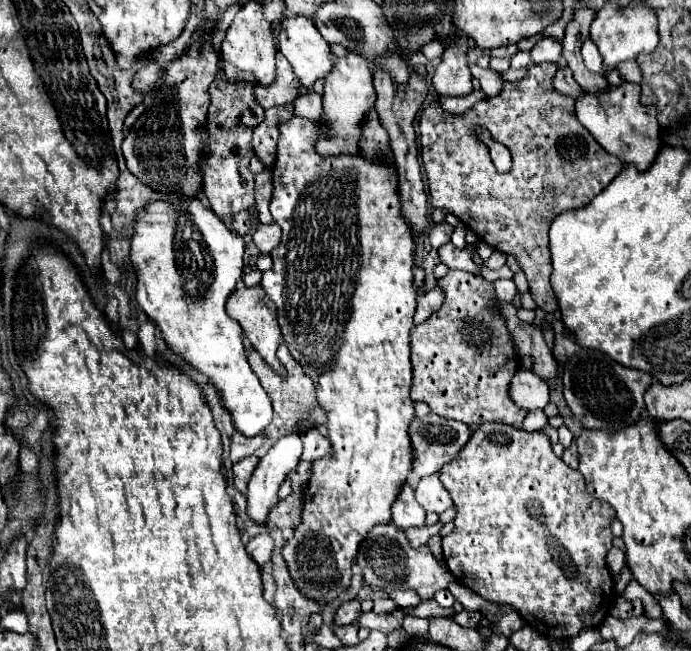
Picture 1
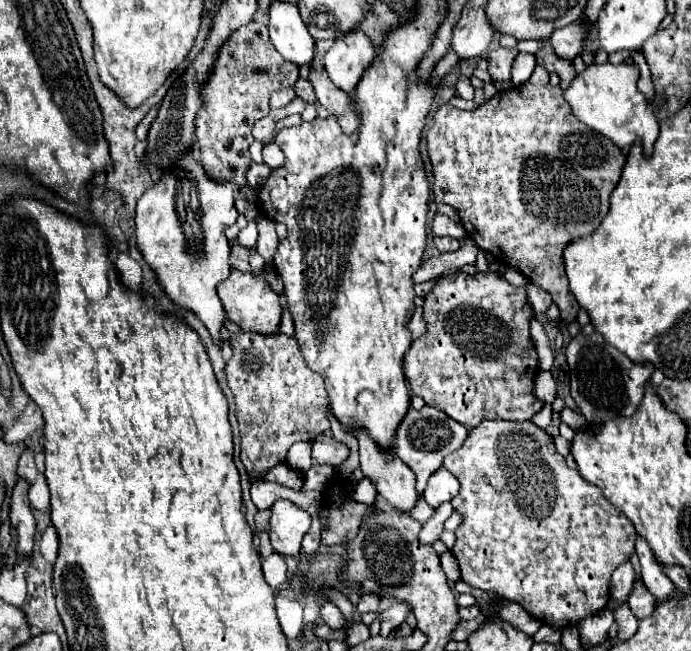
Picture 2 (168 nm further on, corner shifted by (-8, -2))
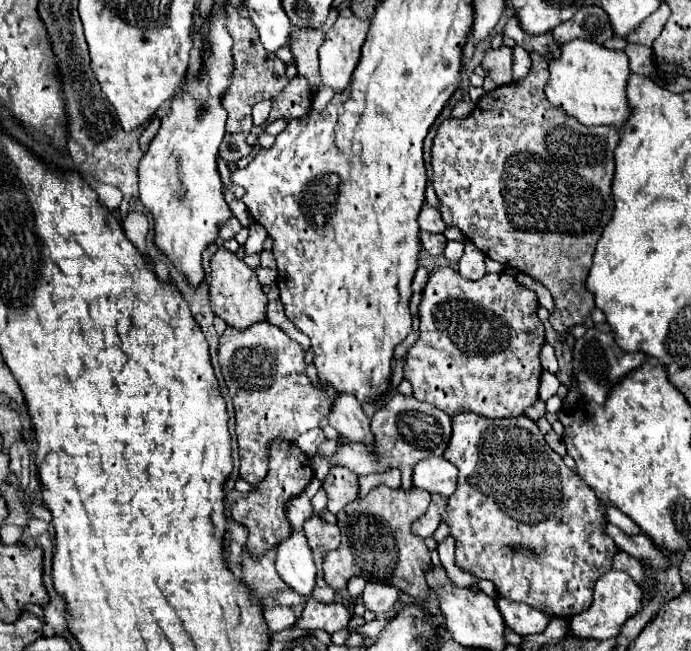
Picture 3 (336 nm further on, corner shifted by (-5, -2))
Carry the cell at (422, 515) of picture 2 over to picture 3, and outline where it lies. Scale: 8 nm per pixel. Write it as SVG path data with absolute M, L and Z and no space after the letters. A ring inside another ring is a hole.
M395 392L385 402L385 406L381 406L371 418L371 432L375 436L373 448L369 448L367 444L355 444L355 442L341 446L337 448L331 464L341 464L359 476L365 476L371 472L385 472L397 466L403 474L401 486L411 488L413 464L417 464L417 460L423 460L425 456L441 456L445 452L451 436L451 418L433 404L419 402L415 396L403 396ZM399 416L401 416L401 426L399 426Z

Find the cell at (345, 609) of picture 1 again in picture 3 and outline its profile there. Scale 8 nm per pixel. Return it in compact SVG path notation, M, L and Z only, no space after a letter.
M369 582L363 590L363 600L365 608L373 610L375 614L383 614L391 610L391 606L397 602L399 590L391 584L379 584L379 582Z

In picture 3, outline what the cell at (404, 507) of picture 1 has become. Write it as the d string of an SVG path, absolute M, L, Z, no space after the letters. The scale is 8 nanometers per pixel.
M335 392L335 404L329 414L329 426L333 426L349 442L373 444L373 434L369 428L369 418L365 416L361 404L353 394Z

